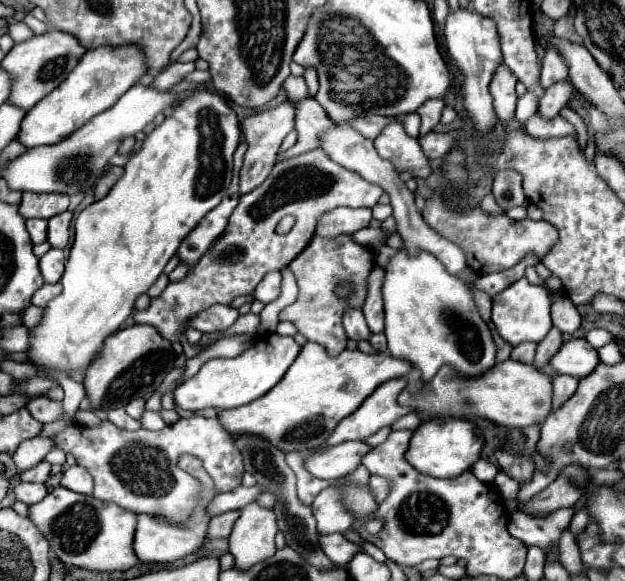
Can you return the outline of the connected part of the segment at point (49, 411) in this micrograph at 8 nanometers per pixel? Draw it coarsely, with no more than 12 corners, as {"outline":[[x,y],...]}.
{"outline":[[35,397],[27,409],[41,423],[63,419],[61,401]]}

